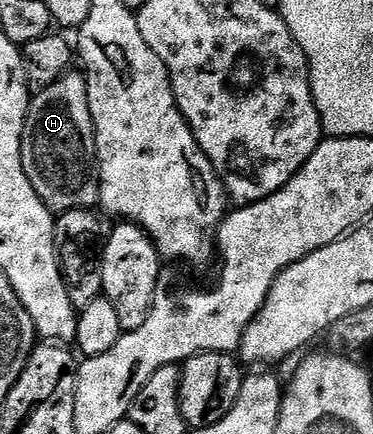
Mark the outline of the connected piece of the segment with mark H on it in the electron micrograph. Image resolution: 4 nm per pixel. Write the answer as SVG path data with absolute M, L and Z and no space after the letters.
M83 73L64 74L45 90L31 95L22 140L22 168L30 184L34 184L42 204L46 204L53 215L92 208L99 203L96 133L88 103L88 80Z

